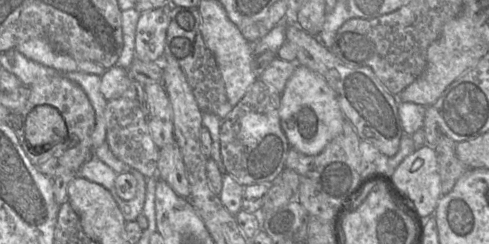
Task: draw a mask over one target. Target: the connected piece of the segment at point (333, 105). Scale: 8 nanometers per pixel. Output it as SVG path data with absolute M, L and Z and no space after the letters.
M298 64L281 93L281 127L291 147L306 155L317 155L341 133L345 117L334 91L327 81Z

